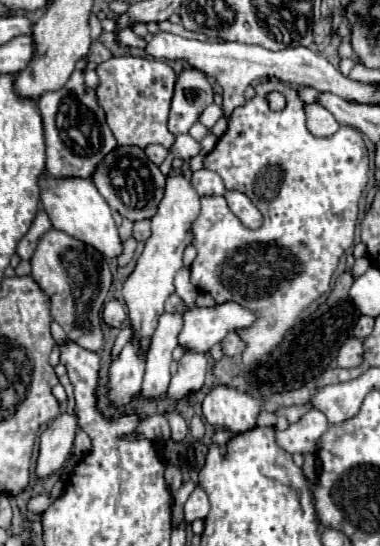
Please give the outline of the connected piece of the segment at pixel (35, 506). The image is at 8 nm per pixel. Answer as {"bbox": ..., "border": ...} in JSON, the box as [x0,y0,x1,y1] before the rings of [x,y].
{"bbox":[28,494,53,514],"border":[[[40,494],[32,497],[28,504],[28,510],[32,513],[41,514],[53,503],[53,499],[48,494]]]}

